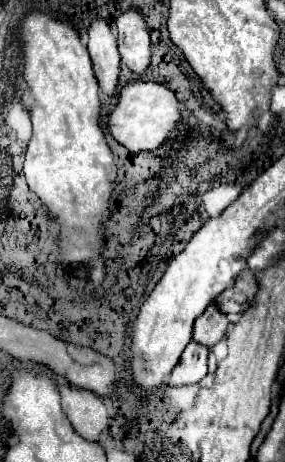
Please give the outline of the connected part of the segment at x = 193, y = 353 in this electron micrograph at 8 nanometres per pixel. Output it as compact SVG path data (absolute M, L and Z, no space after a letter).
M191 342L187 344L185 352L181 354L179 364L173 368L167 384L169 386L189 386L199 384L207 376L207 348L201 348L201 344Z

